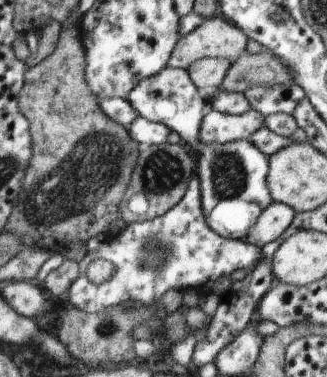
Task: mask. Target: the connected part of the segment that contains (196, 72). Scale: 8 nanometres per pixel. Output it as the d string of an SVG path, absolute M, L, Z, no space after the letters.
M201 58L193 62L186 72L191 83L201 92L208 92L219 87L231 62L224 58Z

